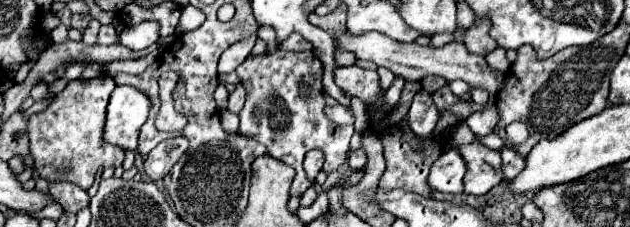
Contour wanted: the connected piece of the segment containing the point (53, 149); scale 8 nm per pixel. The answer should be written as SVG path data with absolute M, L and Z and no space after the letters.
M100 75L94 79L76 79L66 85L62 93L44 111L30 115L28 139L32 155L36 155L38 173L46 181L72 181L84 191L96 179L96 173L106 167L118 167L124 161L126 151L122 147L104 141L104 123L108 97L116 83L112 77Z

